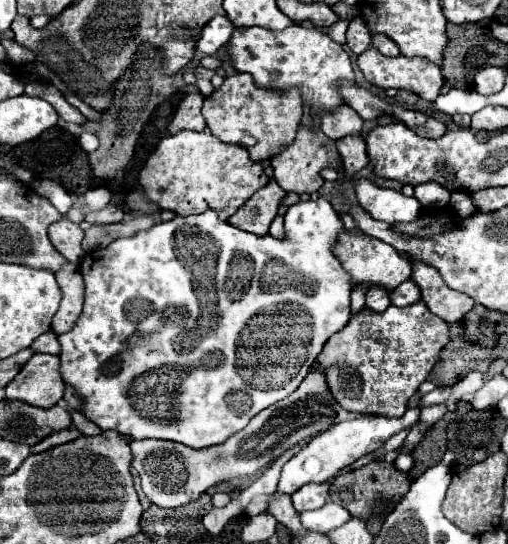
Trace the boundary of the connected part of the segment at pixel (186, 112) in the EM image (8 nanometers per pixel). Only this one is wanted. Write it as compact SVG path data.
M189 93L183 97L183 101L179 103L177 107L177 113L175 117L171 119L169 123L169 133L175 135L179 131L185 131L185 129L191 129L191 131L203 131L207 125L205 125L205 119L201 115L201 107L203 107L203 95L201 93Z

